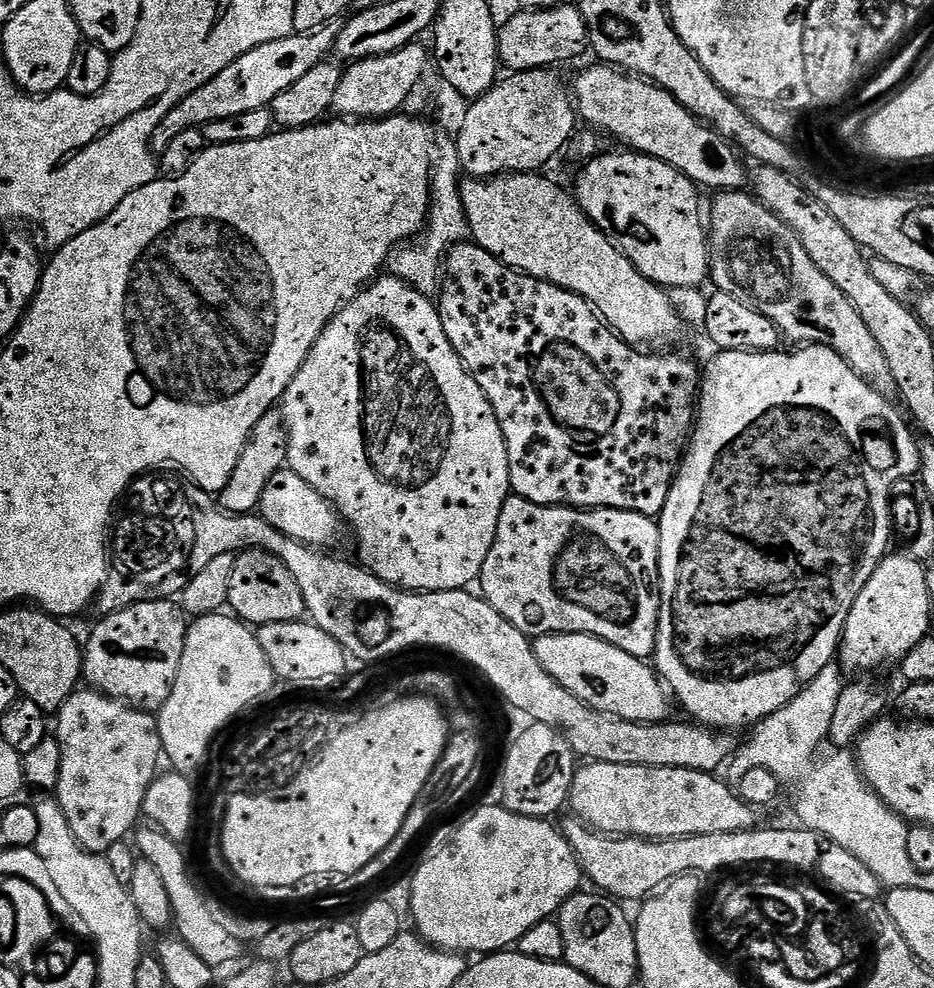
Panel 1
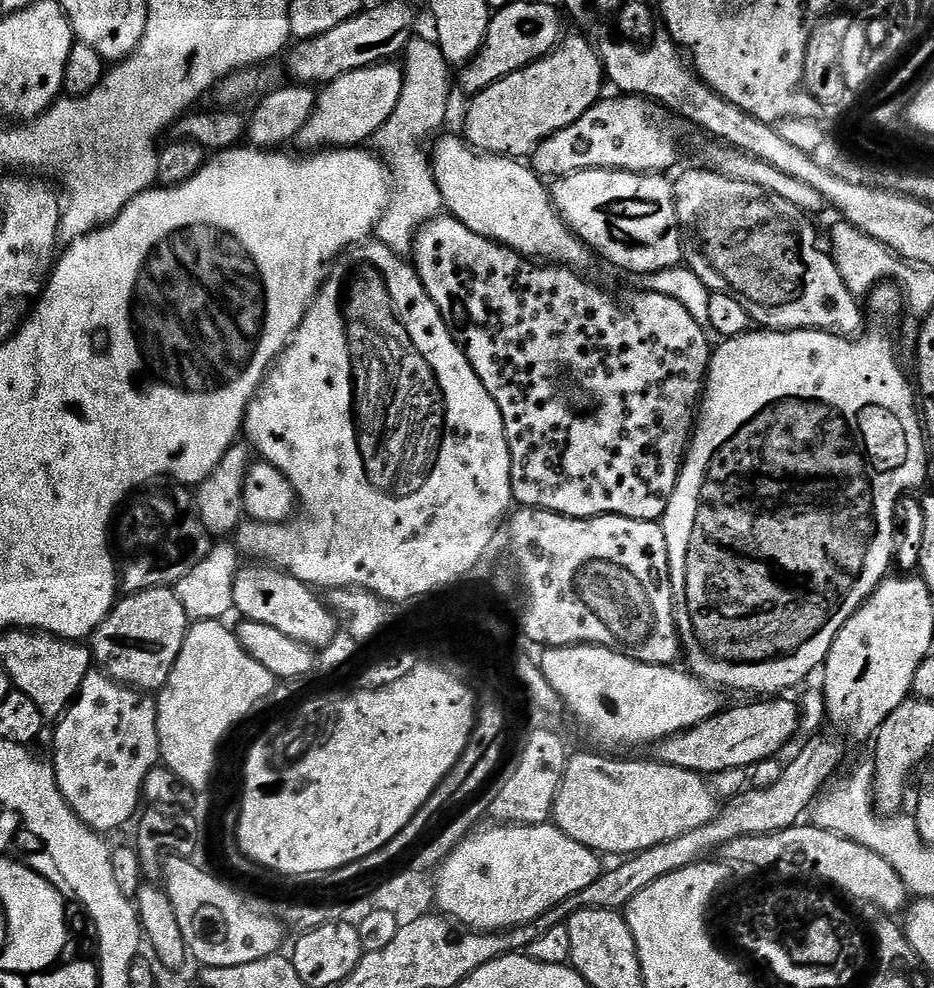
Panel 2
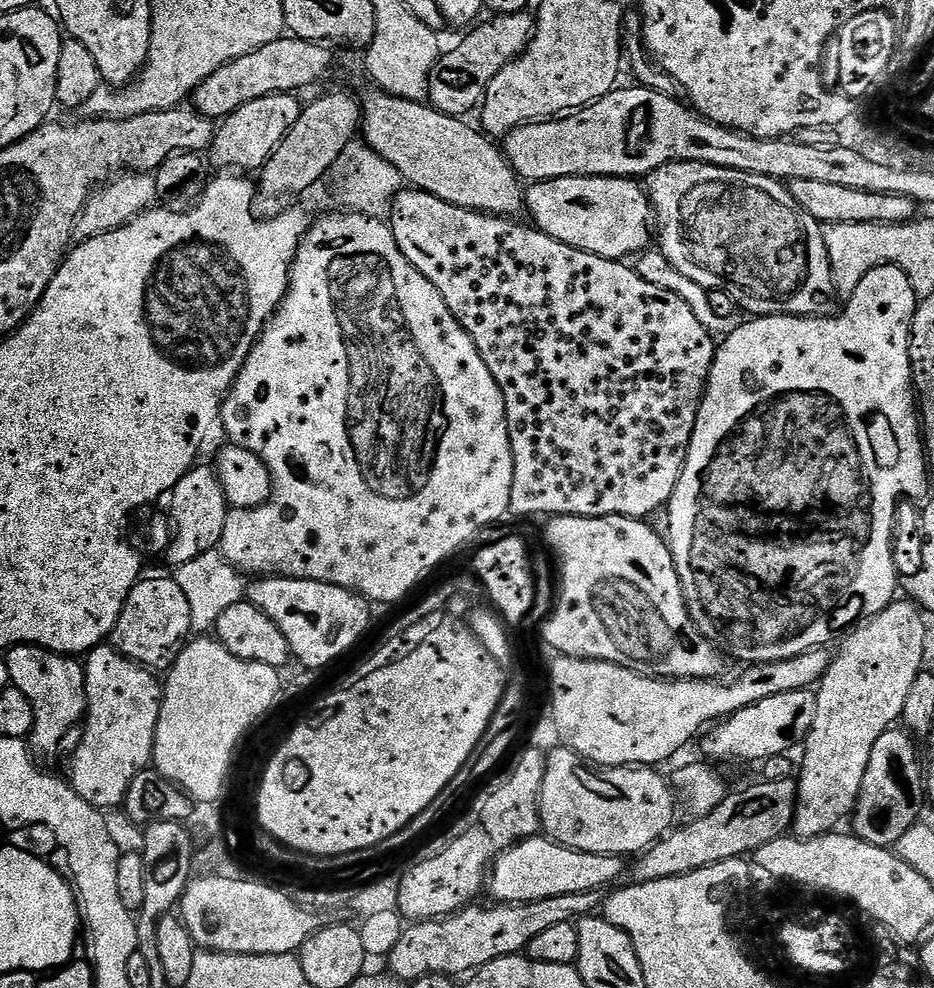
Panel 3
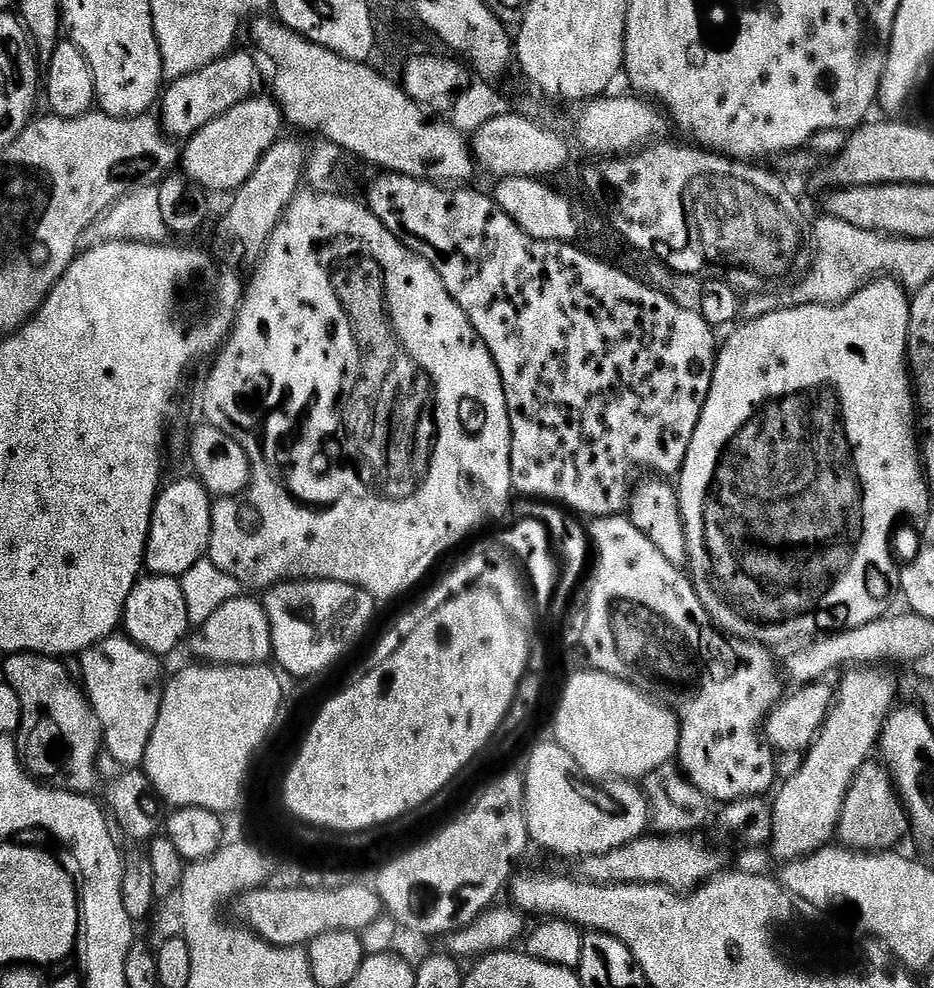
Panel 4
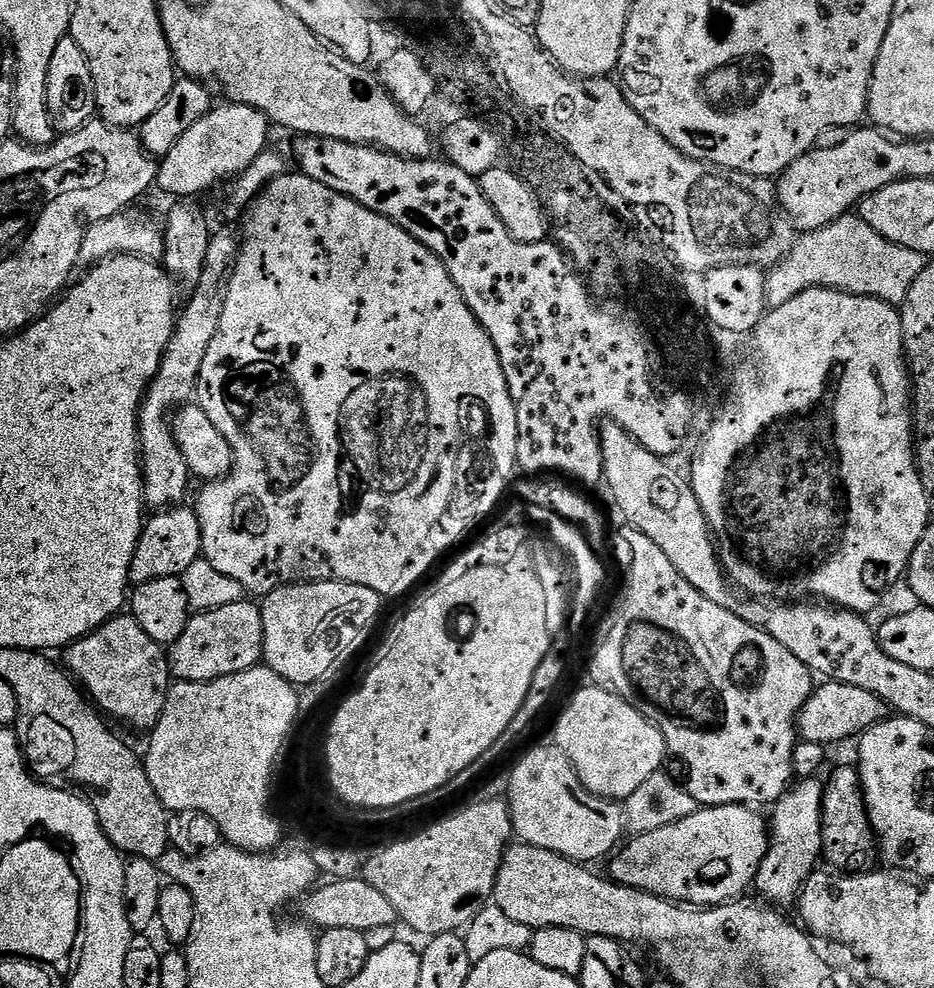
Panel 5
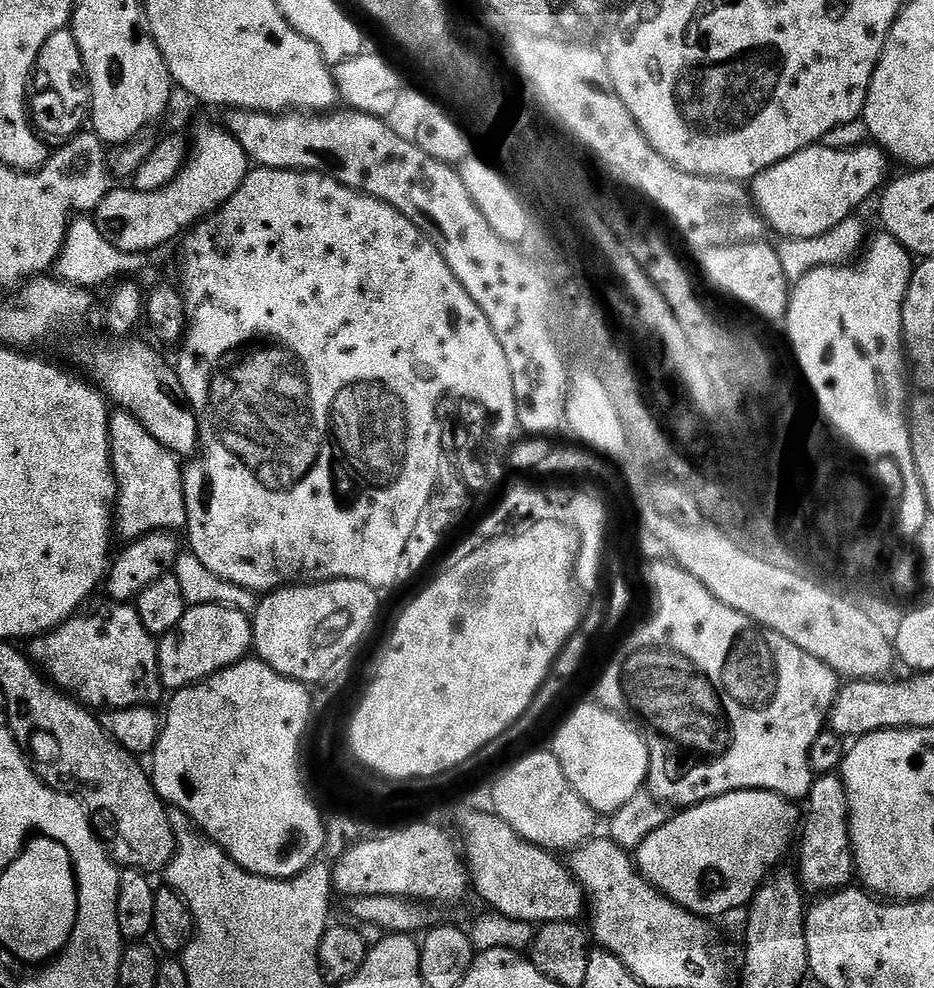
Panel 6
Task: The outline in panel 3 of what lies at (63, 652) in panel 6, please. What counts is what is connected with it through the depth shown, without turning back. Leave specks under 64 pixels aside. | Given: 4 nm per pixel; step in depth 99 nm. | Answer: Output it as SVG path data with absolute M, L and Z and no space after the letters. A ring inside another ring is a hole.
M111 643L93 648L83 661L88 710L83 721L84 733L72 752L66 779L90 806L101 810L120 808L130 786L140 772L153 763L152 751L160 704L164 701L157 673L123 656Z

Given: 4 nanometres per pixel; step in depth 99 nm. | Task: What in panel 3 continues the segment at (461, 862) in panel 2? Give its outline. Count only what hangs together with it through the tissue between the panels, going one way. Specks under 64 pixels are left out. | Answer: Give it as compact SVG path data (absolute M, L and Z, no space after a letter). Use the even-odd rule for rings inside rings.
M537 834L496 857L490 869L491 899L502 904L525 904L558 894L594 892L603 889L603 884L615 885L624 864L621 857L579 852Z

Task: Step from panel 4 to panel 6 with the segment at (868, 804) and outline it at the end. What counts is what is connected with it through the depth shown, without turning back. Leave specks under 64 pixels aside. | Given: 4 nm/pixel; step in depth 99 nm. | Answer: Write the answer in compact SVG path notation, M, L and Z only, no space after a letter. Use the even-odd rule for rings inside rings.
M829 774L816 776L810 786L810 794L806 801L804 816L802 812L802 832L804 837L800 840L800 868L798 875L800 887L805 893L831 894L841 891L853 883L856 863L852 857L852 839L850 838L850 826L848 825L848 803L844 790L844 781L839 775Z

